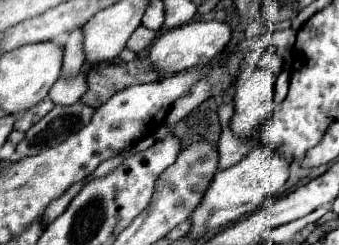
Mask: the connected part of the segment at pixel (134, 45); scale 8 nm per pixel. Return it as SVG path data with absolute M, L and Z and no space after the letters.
M140 25L140 27L132 33L132 37L128 39L126 47L128 47L130 51L134 51L134 53L140 53L142 49L150 47L150 43L154 41L154 37L156 37L156 31L146 29L146 27L142 27L142 25Z

